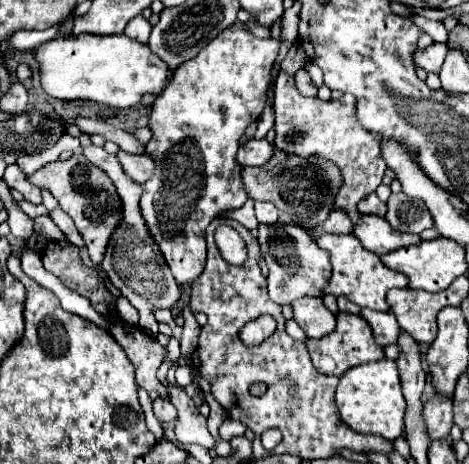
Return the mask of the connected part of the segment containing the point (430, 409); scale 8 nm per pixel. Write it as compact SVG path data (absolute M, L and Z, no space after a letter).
M433 396L423 408L423 422L429 442L445 440L453 426L453 412L451 412L451 398L441 400L441 396Z

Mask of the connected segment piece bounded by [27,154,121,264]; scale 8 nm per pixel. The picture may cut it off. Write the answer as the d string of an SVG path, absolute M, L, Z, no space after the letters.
M81 154L81 156L71 156L67 160L49 162L43 168L39 168L35 174L27 176L27 180L33 186L45 188L53 194L53 198L59 202L63 212L67 212L73 218L79 234L85 240L85 248L89 250L93 264L99 264L105 254L105 244L109 242L113 228L121 220L121 202L109 176L97 166L89 164L89 160Z

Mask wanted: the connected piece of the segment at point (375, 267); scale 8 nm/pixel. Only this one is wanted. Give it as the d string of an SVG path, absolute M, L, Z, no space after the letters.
M323 234L317 240L317 244L331 254L331 264L333 264L333 276L325 288L325 294L333 294L333 296L343 294L349 300L353 300L355 304L359 304L361 308L387 312L389 310L389 304L385 300L387 290L407 288L407 284L409 284L405 274L395 272L391 268L385 268L385 264L381 262L379 256L365 250L355 234L337 234L337 236L335 234Z

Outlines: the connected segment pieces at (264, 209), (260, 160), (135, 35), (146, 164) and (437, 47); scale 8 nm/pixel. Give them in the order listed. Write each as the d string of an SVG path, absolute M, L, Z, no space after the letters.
M255 202L255 216L259 224L267 224L267 226L277 224L277 208L269 202Z
M251 138L247 144L239 146L237 150L237 164L241 166L263 166L273 154L273 146L261 138Z
M135 16L135 18L127 24L125 34L127 34L131 40L147 42L147 40L149 40L149 34L151 34L151 24L149 24L143 16Z
M117 152L117 158L125 170L125 174L135 180L137 184L145 184L145 180L149 180L149 176L155 170L155 164L151 160L151 156L147 154L127 154L127 152Z
M435 42L435 44L431 44L431 46L425 48L425 50L417 50L415 64L421 66L423 70L427 70L427 72L435 72L435 74L439 74L447 50L449 50L447 44L437 44L437 42Z

